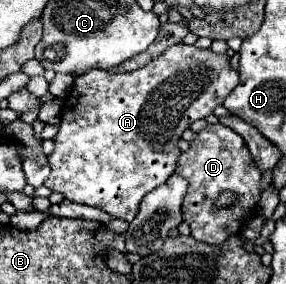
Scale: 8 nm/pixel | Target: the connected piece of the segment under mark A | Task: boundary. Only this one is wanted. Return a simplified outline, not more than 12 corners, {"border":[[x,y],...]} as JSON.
{"border":[[184,43],[94,69],[64,99],[52,173],[130,223],[178,141],[236,85]]}

